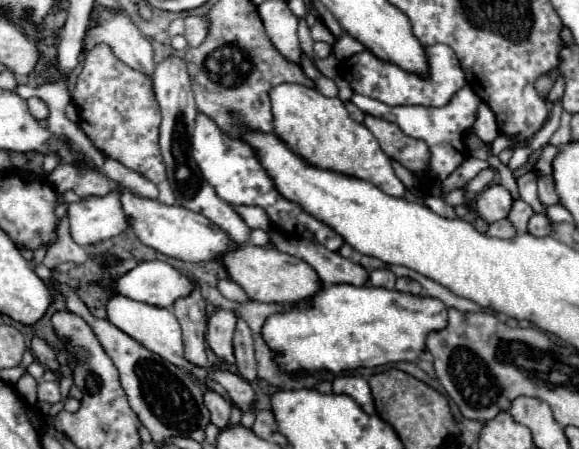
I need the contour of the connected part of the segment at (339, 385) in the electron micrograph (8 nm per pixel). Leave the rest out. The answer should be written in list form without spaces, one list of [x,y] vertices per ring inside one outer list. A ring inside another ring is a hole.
[[[338,375],[334,379],[334,393],[350,395],[366,413],[376,413],[368,381],[360,375]]]

